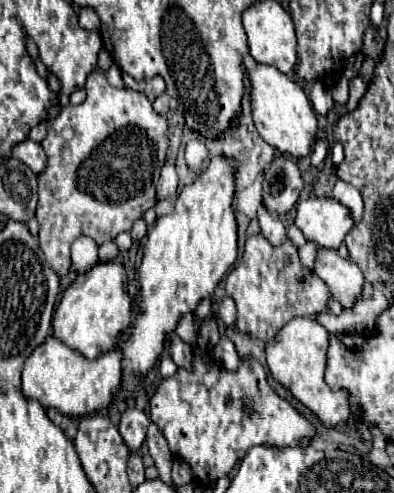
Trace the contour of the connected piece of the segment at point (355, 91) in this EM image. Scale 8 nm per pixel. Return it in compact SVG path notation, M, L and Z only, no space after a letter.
M357 75L349 81L349 101L347 101L347 111L355 111L355 105L359 105L359 97L363 97L363 93L367 91L365 81Z

